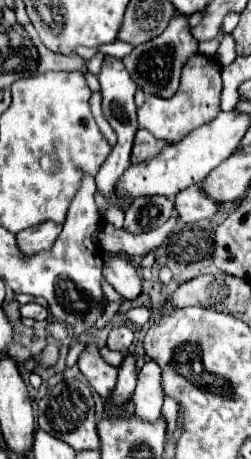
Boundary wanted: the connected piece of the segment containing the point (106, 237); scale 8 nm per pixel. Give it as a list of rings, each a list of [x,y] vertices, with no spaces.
[[[172,217],[162,227],[148,231],[148,233],[140,233],[140,235],[132,235],[132,233],[128,233],[124,229],[116,229],[112,225],[102,225],[102,229],[98,229],[94,233],[94,241],[100,243],[100,249],[104,249],[104,251],[124,253],[128,257],[144,257],[146,253],[160,247],[170,237],[176,223],[178,223],[178,219]]]

